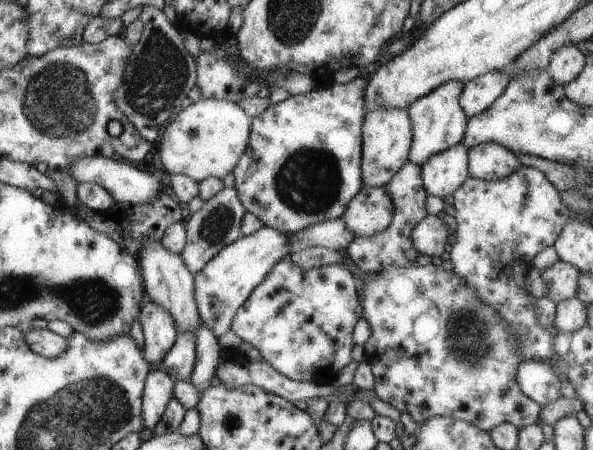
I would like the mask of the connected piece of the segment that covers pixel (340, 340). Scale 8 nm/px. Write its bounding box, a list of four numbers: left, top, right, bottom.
[230,254,362,385]

